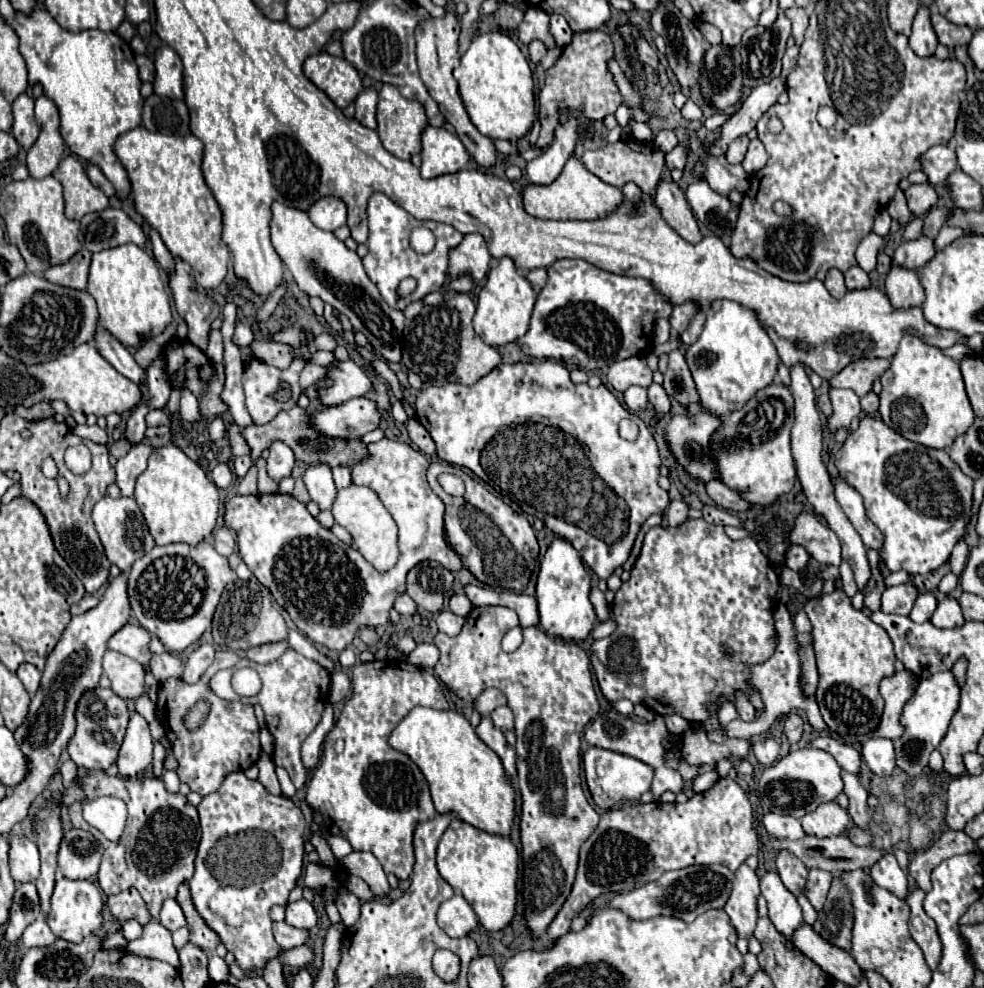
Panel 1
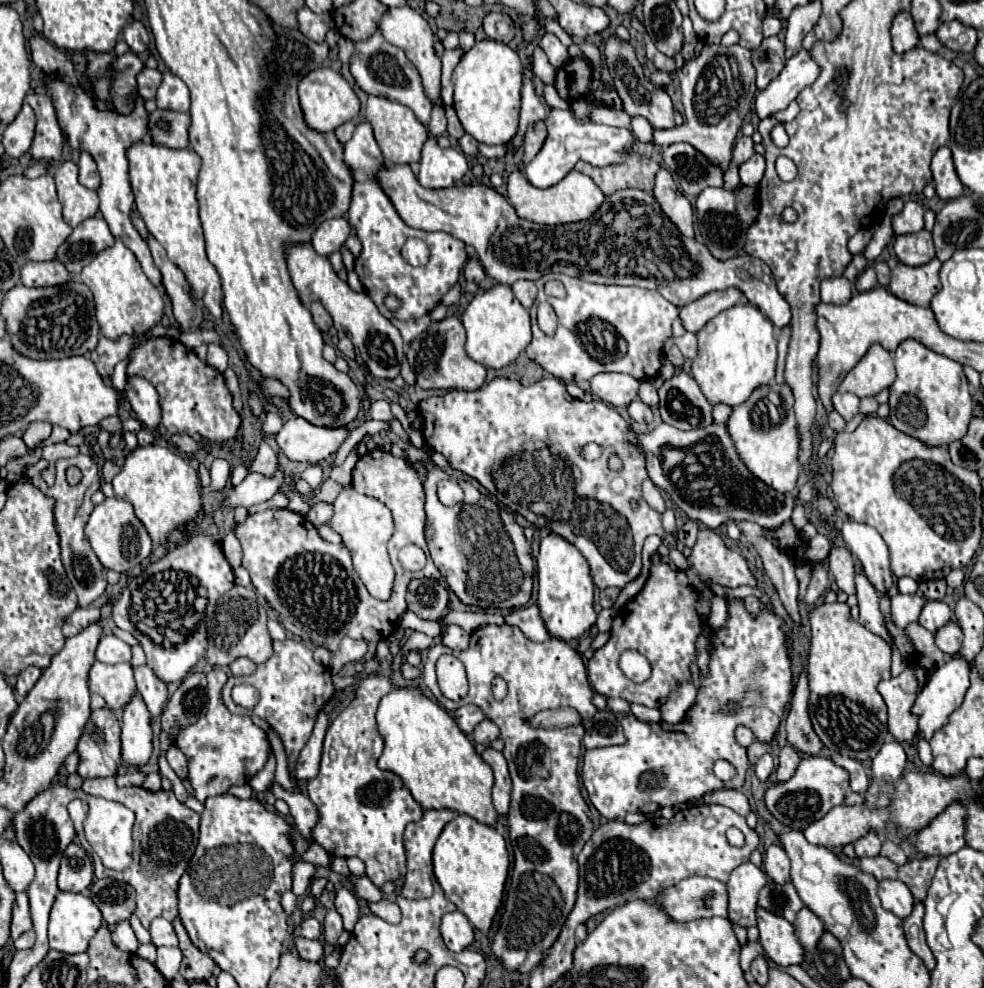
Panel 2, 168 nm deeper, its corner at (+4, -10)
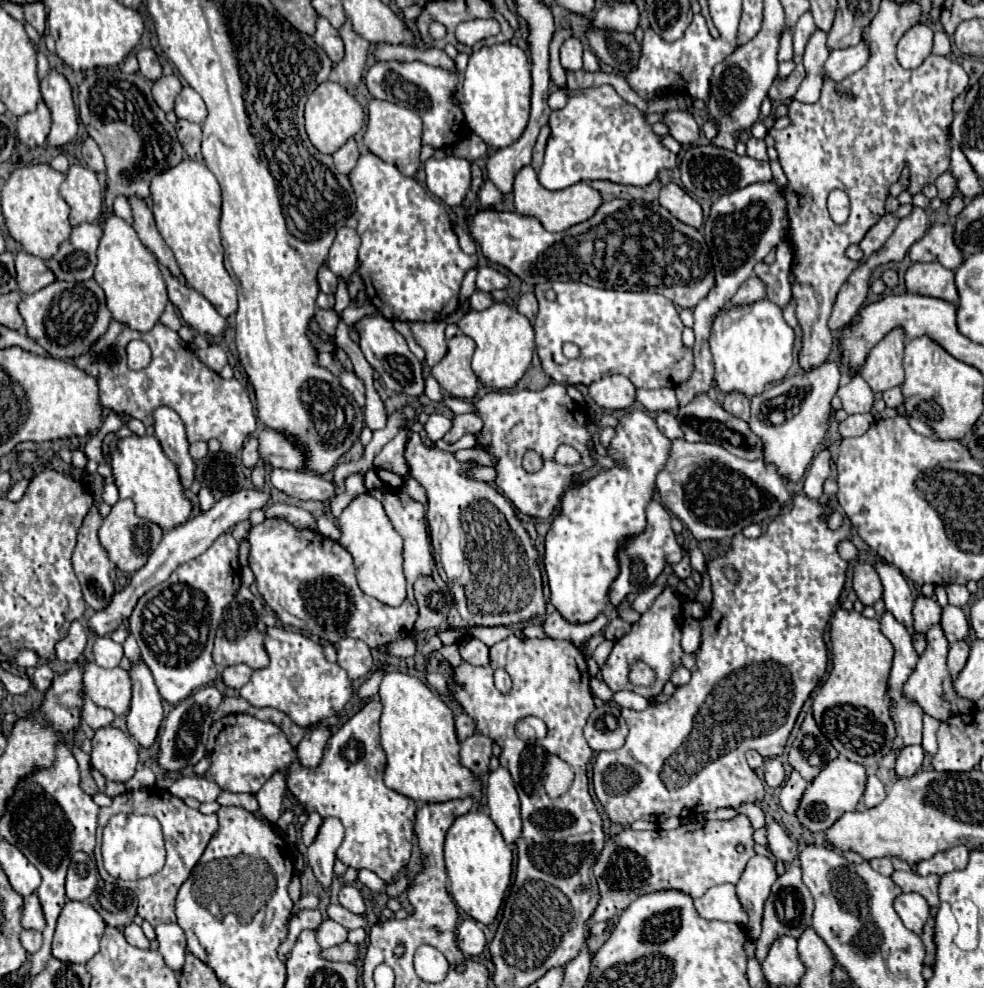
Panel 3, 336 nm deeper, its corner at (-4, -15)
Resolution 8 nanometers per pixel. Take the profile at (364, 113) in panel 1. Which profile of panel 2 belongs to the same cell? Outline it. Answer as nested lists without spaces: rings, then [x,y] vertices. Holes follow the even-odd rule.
[[[360,123],[352,139],[344,145],[344,163],[350,167],[352,179],[354,179],[352,201],[348,209],[348,223],[354,227],[354,233],[362,243],[362,253],[356,259],[356,273],[360,277],[360,283],[364,285],[364,291],[376,303],[378,311],[388,319],[398,317],[406,321],[406,319],[416,319],[430,313],[440,303],[440,299],[448,293],[448,289],[458,281],[460,271],[464,269],[468,261],[464,243],[448,233],[428,233],[428,231],[412,229],[402,221],[392,201],[380,187],[378,173],[384,165],[384,157],[378,149],[378,143],[368,123]],[[410,237],[422,239],[430,249],[430,259],[422,267],[412,267],[410,263],[404,261],[400,253],[402,245]],[[388,295],[394,295],[400,299],[402,305],[398,311],[390,311],[384,305],[384,299]]]

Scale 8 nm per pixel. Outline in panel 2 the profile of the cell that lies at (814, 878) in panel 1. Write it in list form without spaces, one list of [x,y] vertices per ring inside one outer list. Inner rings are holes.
[[[804,907],[798,913],[798,919],[794,923],[794,931],[796,931],[796,937],[798,937],[800,945],[804,947],[804,955],[808,959],[814,953],[814,949],[816,949],[822,933],[824,933],[824,925],[822,925],[822,921],[812,911],[808,911]]]

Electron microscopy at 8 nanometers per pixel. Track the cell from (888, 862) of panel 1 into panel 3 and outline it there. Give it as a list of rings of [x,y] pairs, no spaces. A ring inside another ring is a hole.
[[[916,892],[900,894],[900,896],[894,900],[894,910],[896,910],[896,914],[902,918],[904,926],[910,928],[910,930],[916,932],[916,934],[922,932],[924,920],[926,920],[928,914],[930,914],[930,908],[928,908],[926,900],[924,900],[920,894],[916,894]]]

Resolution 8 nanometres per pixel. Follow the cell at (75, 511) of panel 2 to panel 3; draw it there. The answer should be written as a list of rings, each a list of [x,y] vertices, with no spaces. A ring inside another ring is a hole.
[[[92,504],[90,512],[86,514],[86,518],[84,518],[80,530],[78,530],[78,544],[76,544],[74,554],[72,554],[72,566],[74,566],[74,572],[76,572],[78,582],[82,586],[84,600],[94,610],[102,610],[102,608],[108,606],[108,602],[114,594],[114,584],[116,584],[116,566],[108,560],[104,548],[100,548],[100,542],[98,542],[100,524],[102,524],[100,510],[98,510],[96,504]]]

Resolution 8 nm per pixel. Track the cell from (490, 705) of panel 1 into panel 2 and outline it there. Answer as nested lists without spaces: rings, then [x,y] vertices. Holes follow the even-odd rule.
[[[464,705],[464,707],[458,707],[458,709],[454,711],[454,719],[456,719],[458,727],[460,727],[466,735],[470,735],[472,729],[484,719],[484,713],[482,713],[482,709],[476,707],[476,705]]]

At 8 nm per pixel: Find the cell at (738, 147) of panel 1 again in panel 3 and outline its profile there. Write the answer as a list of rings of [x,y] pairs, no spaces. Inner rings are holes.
[[[750,136],[750,140],[746,142],[746,154],[748,154],[750,158],[768,162],[768,154],[766,154],[766,144],[764,144],[764,140],[756,140],[754,136]]]

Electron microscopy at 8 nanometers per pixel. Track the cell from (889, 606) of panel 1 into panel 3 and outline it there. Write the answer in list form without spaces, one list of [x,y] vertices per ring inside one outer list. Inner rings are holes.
[[[918,596],[912,608],[914,614],[914,630],[926,634],[934,624],[940,622],[940,604],[936,602],[936,598],[926,598],[926,596]]]

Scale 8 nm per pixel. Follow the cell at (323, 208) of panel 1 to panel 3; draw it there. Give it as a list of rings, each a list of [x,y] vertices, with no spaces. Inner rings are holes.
[[[342,226],[338,230],[334,244],[330,248],[330,254],[328,254],[328,268],[334,274],[348,278],[358,266],[358,256],[356,256],[358,246],[360,246],[360,238],[358,238],[356,230]]]

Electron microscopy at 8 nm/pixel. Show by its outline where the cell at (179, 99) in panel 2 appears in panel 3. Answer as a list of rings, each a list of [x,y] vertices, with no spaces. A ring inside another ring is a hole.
[[[184,84],[182,92],[176,96],[174,112],[176,112],[178,118],[184,118],[184,120],[190,120],[190,122],[196,122],[196,124],[202,124],[204,118],[206,118],[204,100],[188,84]]]

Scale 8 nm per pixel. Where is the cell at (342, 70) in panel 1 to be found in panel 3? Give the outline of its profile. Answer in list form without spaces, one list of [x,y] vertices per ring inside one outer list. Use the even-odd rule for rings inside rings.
[[[322,82],[310,96],[306,102],[306,132],[308,138],[312,140],[312,144],[324,152],[324,154],[332,154],[336,152],[348,138],[352,138],[364,124],[364,110],[358,104],[358,100],[346,90],[342,88],[338,82]]]

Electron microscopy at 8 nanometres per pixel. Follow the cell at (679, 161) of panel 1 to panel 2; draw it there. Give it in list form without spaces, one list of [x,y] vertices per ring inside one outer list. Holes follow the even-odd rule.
[[[660,169],[656,175],[654,197],[670,221],[680,229],[682,235],[694,237],[694,213],[692,205],[684,195],[678,195],[676,181],[668,169]]]

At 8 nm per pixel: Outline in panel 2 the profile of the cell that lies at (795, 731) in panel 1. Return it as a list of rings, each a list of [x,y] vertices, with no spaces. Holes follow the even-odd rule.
[[[782,747],[780,751],[780,757],[778,757],[778,769],[776,769],[776,779],[778,783],[784,783],[788,781],[794,773],[796,773],[796,767],[800,763],[800,755],[792,749],[792,747]]]

